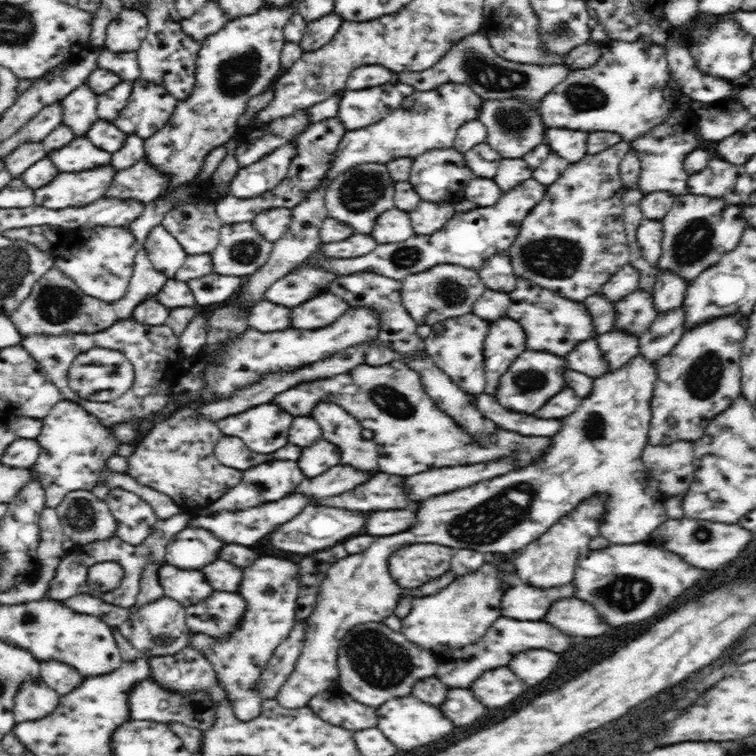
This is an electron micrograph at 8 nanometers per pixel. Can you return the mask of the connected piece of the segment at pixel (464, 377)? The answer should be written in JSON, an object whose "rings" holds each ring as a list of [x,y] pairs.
{"rings":[[[468,313],[448,322],[444,320],[431,325],[431,333],[424,340],[425,350],[436,366],[439,366],[458,388],[470,395],[484,393],[484,386],[487,386],[483,350],[489,323],[474,313]]]}

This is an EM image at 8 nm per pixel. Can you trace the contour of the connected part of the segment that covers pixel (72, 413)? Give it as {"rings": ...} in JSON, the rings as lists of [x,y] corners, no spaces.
{"rings":[[[62,399],[62,402],[55,404],[48,418],[44,418],[44,430],[38,436],[38,442],[42,452],[37,459],[34,469],[39,473],[44,496],[45,506],[56,508],[64,500],[68,492],[73,490],[92,490],[98,482],[106,482],[110,489],[123,488],[137,494],[145,500],[154,510],[156,517],[161,520],[172,519],[176,514],[182,512],[178,503],[170,496],[157,492],[152,488],[144,488],[134,479],[128,478],[128,474],[112,473],[108,469],[108,458],[116,456],[119,446],[116,444],[115,436],[111,430],[92,413],[86,412],[82,406],[74,402]]]}

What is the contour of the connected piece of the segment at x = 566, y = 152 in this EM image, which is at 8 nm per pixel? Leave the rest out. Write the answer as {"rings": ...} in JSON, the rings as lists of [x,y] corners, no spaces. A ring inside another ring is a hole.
{"rings":[[[548,128],[546,140],[550,142],[550,148],[566,158],[568,162],[576,162],[576,158],[584,158],[586,154],[586,136],[580,134],[580,130],[560,130],[560,128]]]}

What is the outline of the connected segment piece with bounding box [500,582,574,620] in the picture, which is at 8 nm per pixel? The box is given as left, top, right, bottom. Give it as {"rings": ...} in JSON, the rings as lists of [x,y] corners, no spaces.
{"rings":[[[570,582],[564,586],[564,590],[552,589],[552,594],[544,594],[544,590],[536,588],[532,590],[528,586],[514,586],[502,598],[501,616],[514,618],[514,620],[540,620],[554,600],[572,596],[572,594],[568,594],[568,590],[574,590],[572,586],[573,583]]]}

